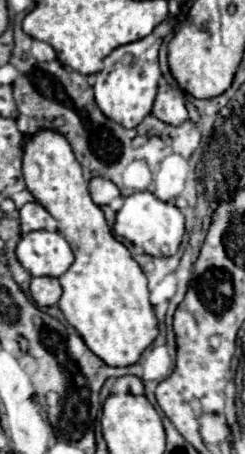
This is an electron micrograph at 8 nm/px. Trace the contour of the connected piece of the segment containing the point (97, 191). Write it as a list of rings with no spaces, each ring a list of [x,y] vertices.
[[[92,178],[88,182],[88,188],[90,188],[90,196],[92,200],[98,204],[98,206],[106,206],[110,204],[114,198],[120,196],[120,190],[116,188],[114,182],[106,180],[106,178]]]

